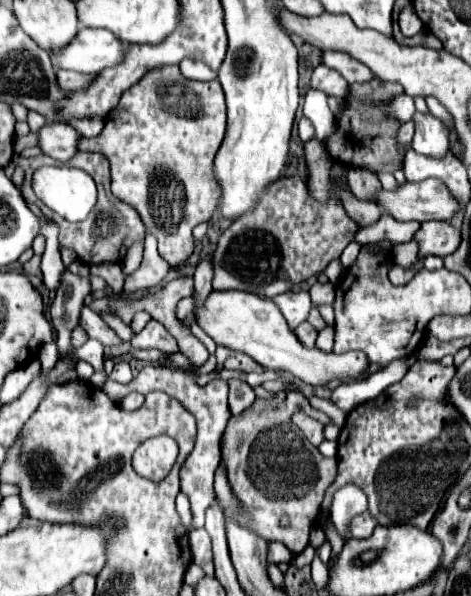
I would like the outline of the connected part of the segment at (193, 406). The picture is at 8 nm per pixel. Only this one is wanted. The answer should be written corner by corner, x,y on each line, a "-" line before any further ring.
145,366
145,370
141,370
137,374
137,378
133,378
127,384
127,390
139,390
147,388
147,390
161,390
173,398
177,398
197,420
197,442
193,452
187,456
183,468
181,468
181,490
189,496
191,513
193,515
193,527
201,528
205,523
205,510
215,502
215,492
213,492
213,474
221,462
221,454
219,454
219,438
227,426
227,420
231,418
229,406
227,406
227,392
229,386
223,380
215,380
209,382
205,386
199,386
195,382
195,378
189,372
177,372
165,366

